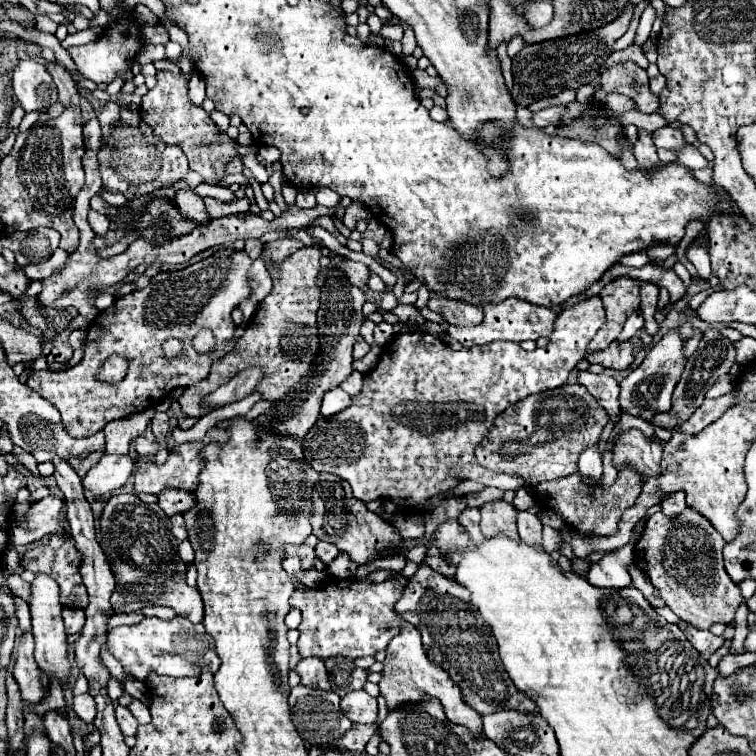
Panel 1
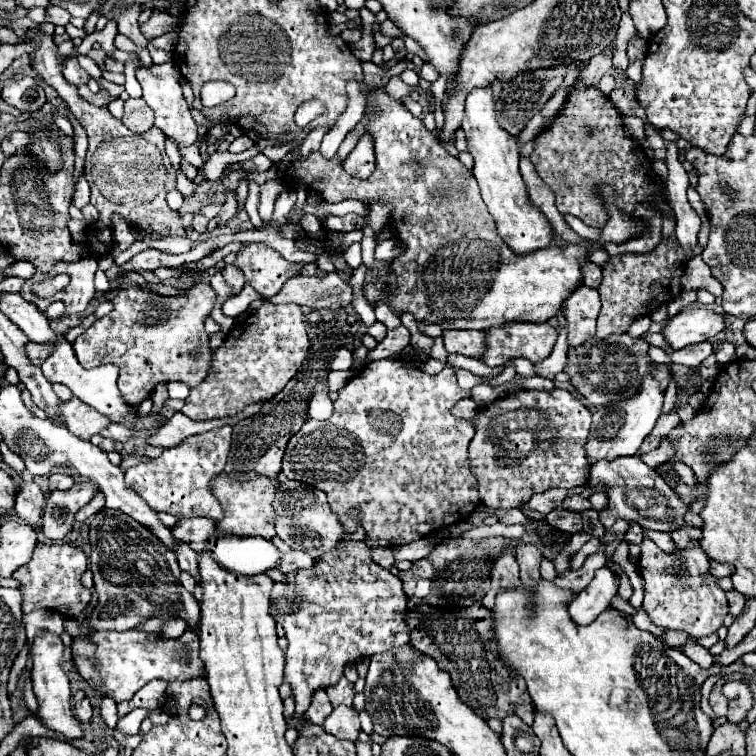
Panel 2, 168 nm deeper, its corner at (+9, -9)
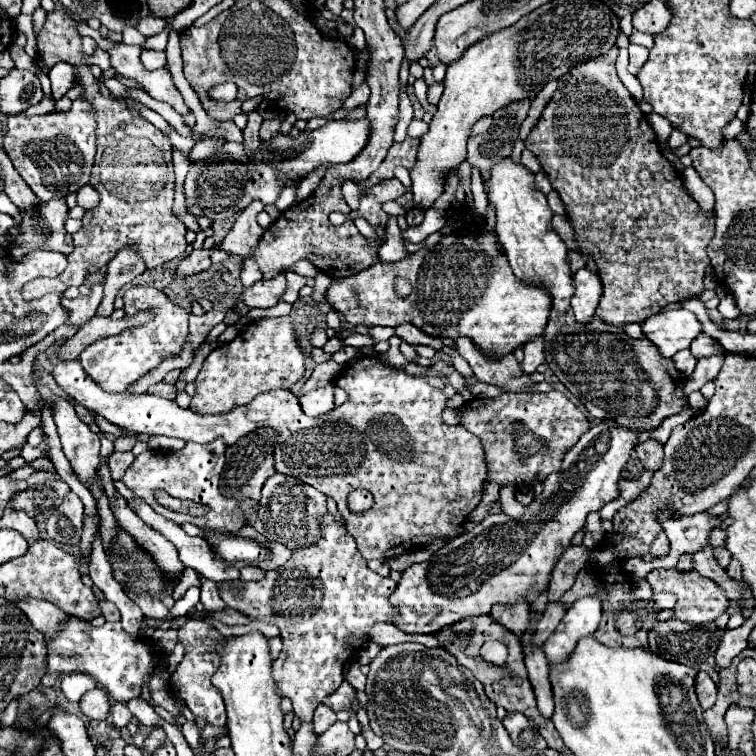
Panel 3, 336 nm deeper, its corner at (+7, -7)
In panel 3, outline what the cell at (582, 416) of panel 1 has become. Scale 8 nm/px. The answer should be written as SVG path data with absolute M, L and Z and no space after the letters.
M558 390L532 394L502 394L498 398L474 398L458 408L462 426L476 434L486 452L490 482L498 486L514 486L516 490L544 484L544 480L560 472L566 452L590 428L588 418Z

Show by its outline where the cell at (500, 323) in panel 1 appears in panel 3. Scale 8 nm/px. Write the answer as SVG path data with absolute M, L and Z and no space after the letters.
M536 336L534 340L528 340L524 346L524 362L522 362L522 370L526 374L534 372L540 364L544 364L544 336Z

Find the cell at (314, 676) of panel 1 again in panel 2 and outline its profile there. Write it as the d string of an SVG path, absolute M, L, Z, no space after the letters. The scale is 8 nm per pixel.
M320 690L320 692L316 692L312 696L312 704L310 704L308 712L306 712L306 718L310 722L314 722L314 724L322 724L330 716L330 712L332 712L332 704L330 704L326 692Z

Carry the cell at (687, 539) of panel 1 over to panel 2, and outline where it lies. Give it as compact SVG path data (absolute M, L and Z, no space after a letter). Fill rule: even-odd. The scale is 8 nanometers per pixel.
M644 538L638 570L646 582L644 610L654 626L684 630L694 638L702 638L722 626L724 616L728 614L728 600L724 590L716 584L716 578L708 572L708 564L710 560L700 546L666 554L652 540ZM682 578L694 578L694 586L690 586L690 582L682 582Z

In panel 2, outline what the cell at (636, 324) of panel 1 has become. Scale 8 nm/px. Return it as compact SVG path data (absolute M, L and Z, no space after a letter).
M640 316L640 318L636 318L636 320L632 322L632 326L630 326L628 334L630 334L630 336L634 336L634 338L636 338L636 336L644 336L644 334L648 332L650 324L652 324L650 316Z

